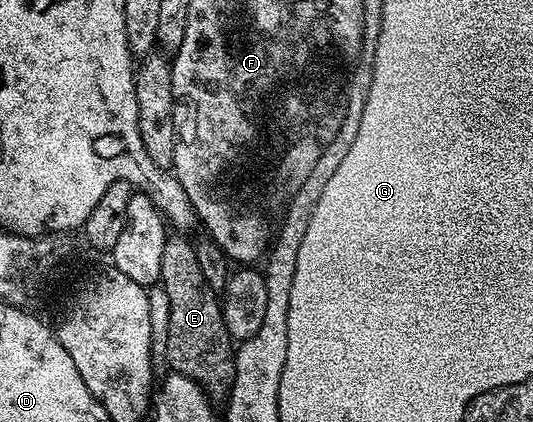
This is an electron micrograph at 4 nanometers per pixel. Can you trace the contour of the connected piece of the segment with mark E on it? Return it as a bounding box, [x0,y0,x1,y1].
[160,233,235,400]

